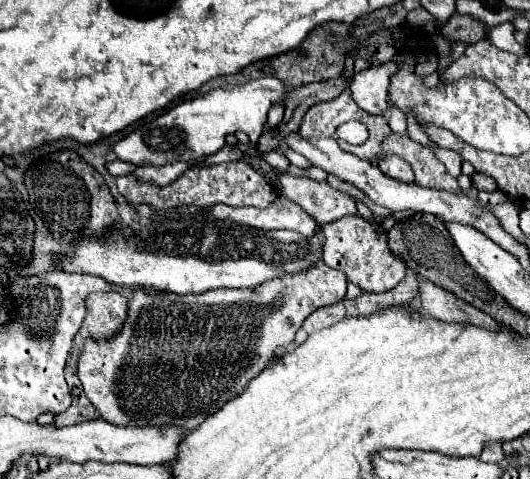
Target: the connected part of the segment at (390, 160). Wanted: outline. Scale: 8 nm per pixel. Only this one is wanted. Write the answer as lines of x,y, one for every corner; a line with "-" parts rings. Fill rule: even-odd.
384,156
378,160
378,168
382,170
382,174
394,178
394,180
402,180
406,184
414,182
414,174
412,168
398,156

